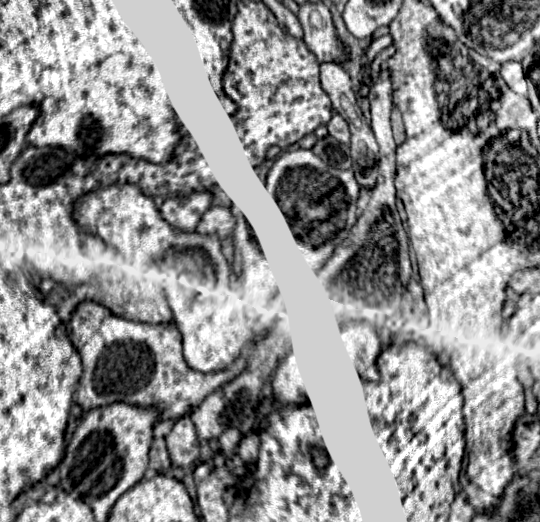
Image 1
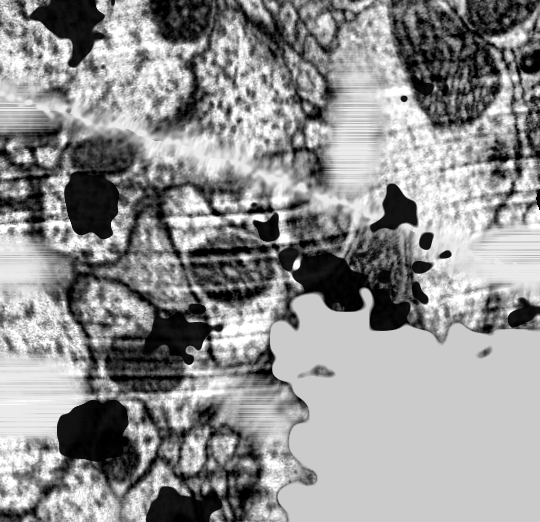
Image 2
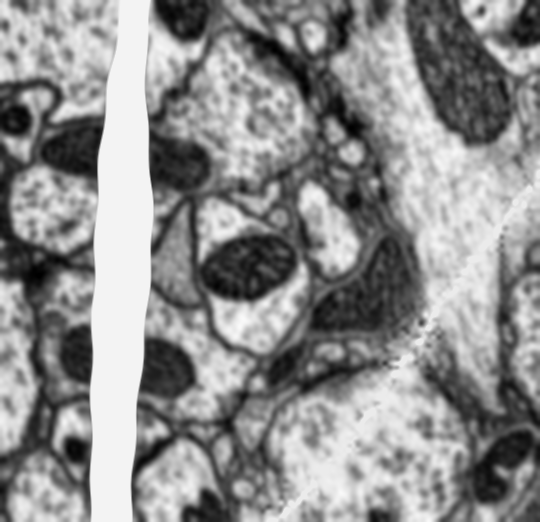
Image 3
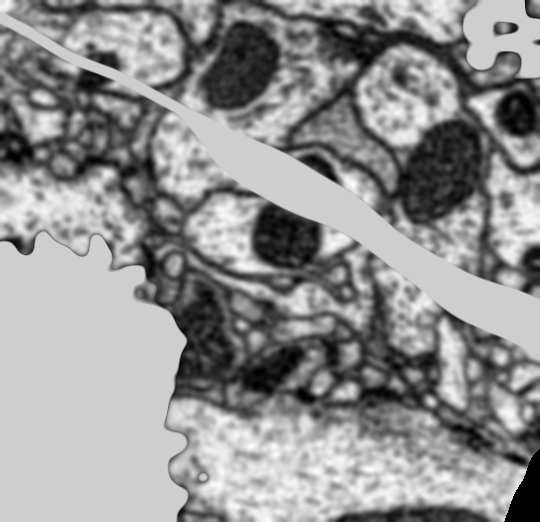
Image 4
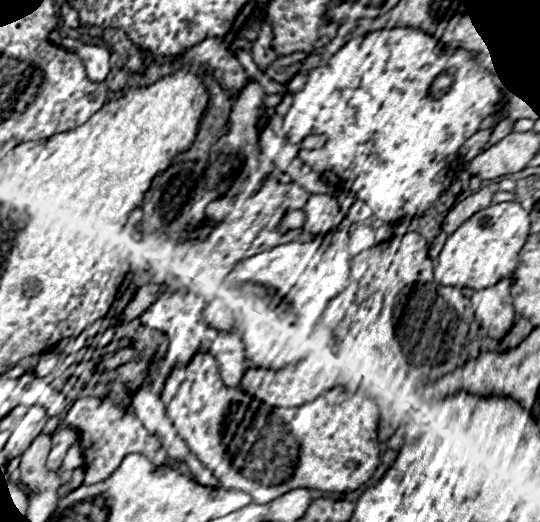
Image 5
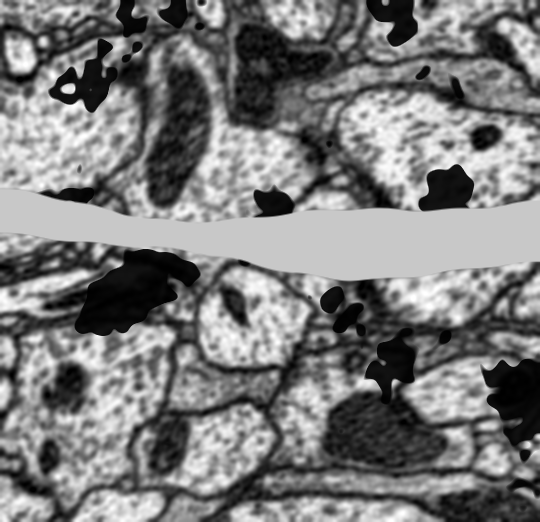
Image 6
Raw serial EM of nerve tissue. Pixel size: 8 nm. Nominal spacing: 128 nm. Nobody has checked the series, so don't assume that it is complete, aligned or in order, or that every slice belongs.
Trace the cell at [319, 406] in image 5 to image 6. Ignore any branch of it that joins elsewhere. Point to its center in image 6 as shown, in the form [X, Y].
[214, 452]

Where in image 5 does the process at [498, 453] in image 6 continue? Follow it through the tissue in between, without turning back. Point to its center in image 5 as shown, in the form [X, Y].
[493, 307]

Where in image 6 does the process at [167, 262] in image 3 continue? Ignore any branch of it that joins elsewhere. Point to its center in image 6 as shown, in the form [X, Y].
[194, 385]

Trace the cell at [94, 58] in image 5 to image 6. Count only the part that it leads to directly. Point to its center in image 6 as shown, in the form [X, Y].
[210, 4]

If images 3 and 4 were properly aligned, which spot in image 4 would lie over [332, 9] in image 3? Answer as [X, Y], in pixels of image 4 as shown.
[480, 437]

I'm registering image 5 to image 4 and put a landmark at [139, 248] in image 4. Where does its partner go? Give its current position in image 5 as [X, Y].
[362, 181]

